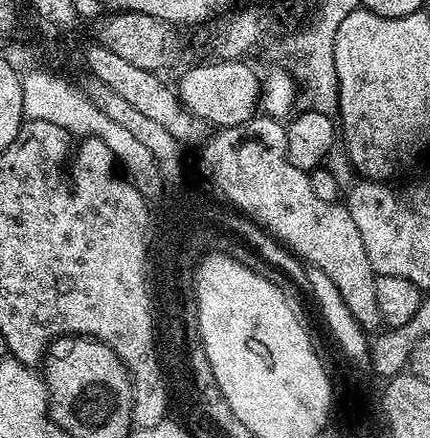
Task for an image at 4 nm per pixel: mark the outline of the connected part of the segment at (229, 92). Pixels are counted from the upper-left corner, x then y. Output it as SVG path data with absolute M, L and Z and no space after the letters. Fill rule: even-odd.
M222 59L193 67L181 75L175 90L181 103L194 115L208 120L214 128L243 125L258 114L262 76L248 67L245 59Z

